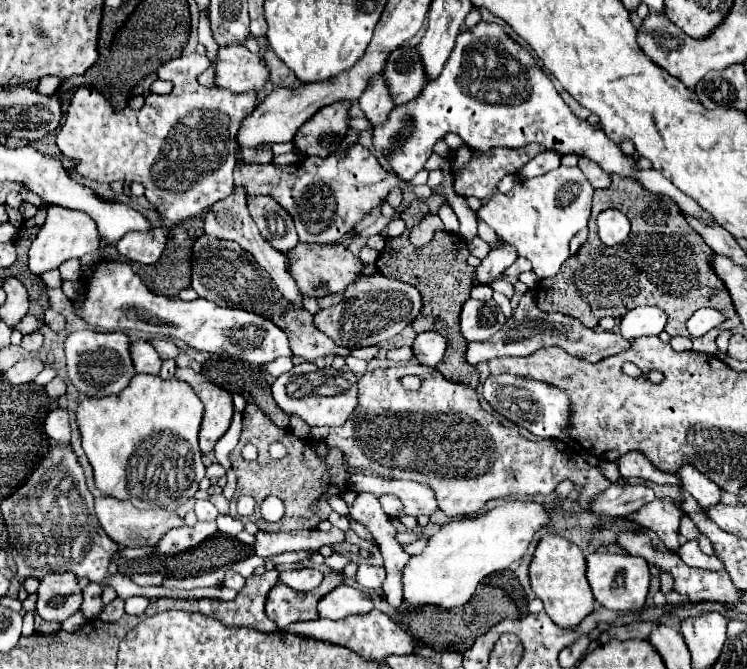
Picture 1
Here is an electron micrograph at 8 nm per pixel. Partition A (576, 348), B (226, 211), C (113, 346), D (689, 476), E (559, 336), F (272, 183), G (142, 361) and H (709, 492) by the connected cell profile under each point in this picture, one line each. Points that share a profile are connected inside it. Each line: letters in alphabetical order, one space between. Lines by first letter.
A E
B
C
D H
F
G

